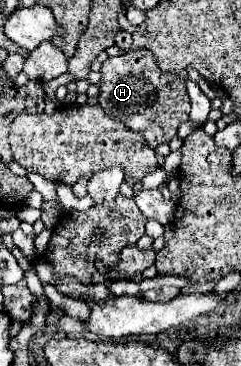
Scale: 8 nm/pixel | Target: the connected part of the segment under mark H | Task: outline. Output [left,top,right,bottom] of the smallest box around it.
[97,49,191,149]

